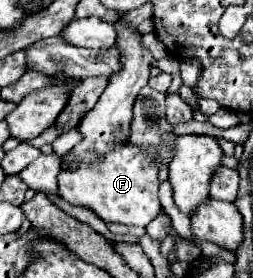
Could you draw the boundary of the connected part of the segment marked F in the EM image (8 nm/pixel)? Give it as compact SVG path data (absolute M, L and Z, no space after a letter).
M130 142L104 156L86 154L76 170L60 170L58 196L72 206L92 210L106 224L146 228L160 214L156 158L148 148Z

